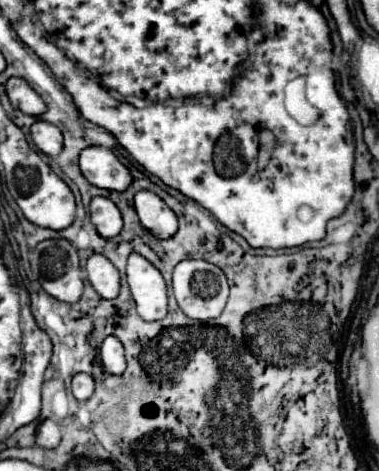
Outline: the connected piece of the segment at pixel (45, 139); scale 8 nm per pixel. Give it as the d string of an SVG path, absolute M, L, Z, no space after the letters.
M36 121L30 129L30 135L32 135L32 141L34 145L44 153L44 155L50 155L50 157L56 157L62 147L64 147L64 139L60 135L60 129L52 123L46 123L46 121Z

